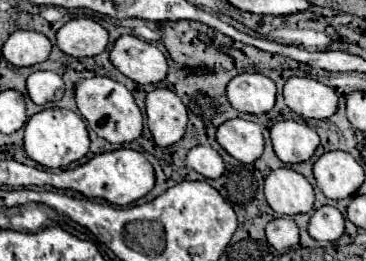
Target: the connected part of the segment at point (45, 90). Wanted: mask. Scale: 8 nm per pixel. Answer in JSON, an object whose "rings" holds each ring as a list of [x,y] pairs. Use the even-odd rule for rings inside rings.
{"rings":[[[32,72],[26,80],[26,86],[34,104],[56,102],[64,96],[64,82],[56,72]]]}

